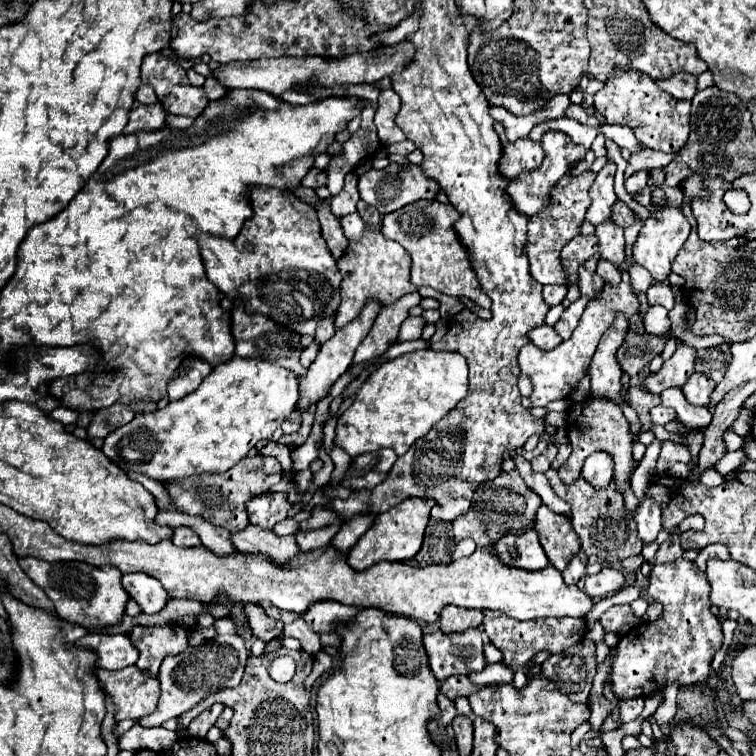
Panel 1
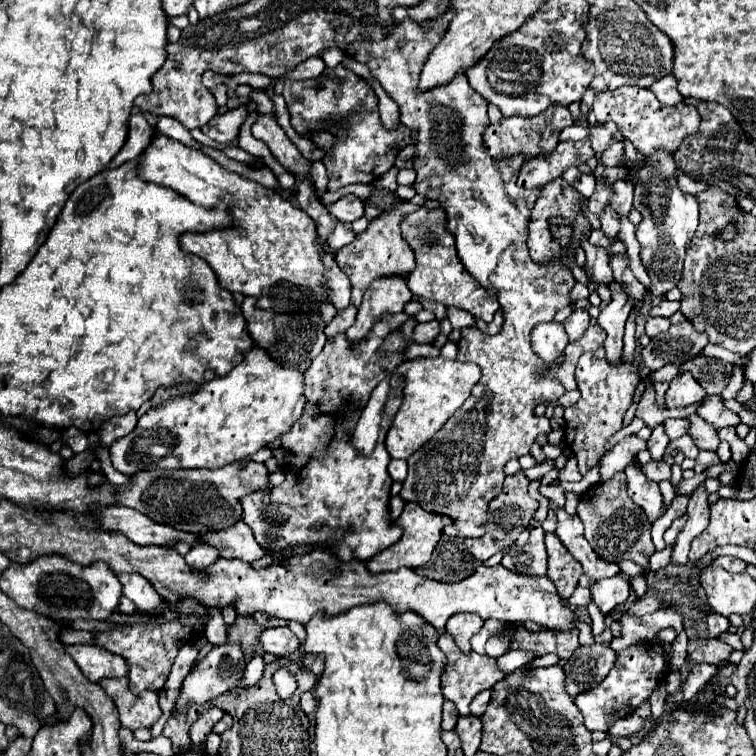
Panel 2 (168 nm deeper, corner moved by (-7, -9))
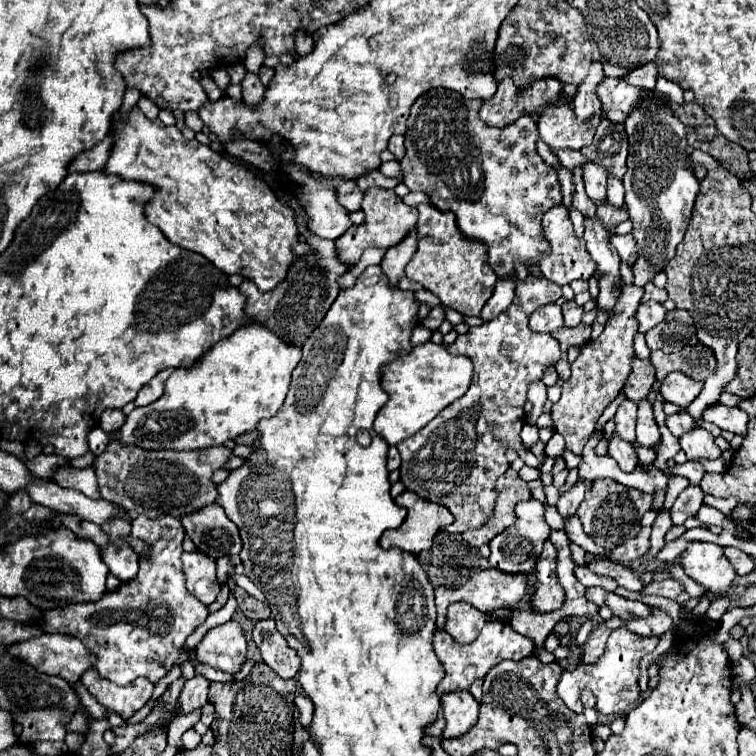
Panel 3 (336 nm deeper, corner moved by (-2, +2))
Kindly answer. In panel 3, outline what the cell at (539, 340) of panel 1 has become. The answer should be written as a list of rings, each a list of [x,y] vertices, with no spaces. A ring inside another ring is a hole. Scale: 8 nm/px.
[[[555,303],[543,305],[529,315],[529,327],[535,333],[551,333],[559,329],[559,325],[563,325],[563,317],[561,317],[561,307]]]

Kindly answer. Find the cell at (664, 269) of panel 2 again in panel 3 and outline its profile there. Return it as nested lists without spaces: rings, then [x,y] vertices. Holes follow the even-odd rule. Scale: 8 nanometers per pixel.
[[[655,93],[653,97],[641,99],[635,105],[635,109],[627,115],[625,131],[629,137],[627,173],[623,177],[625,205],[633,223],[633,237],[639,247],[637,261],[631,265],[631,271],[633,271],[633,283],[639,287],[645,287],[649,281],[653,281],[653,277],[659,271],[663,271],[663,265],[667,265],[667,261],[671,261],[671,257],[675,255],[675,247],[683,241],[687,221],[691,219],[691,209],[699,193],[699,181],[685,165],[685,149],[687,149],[685,125],[675,117],[669,97]]]

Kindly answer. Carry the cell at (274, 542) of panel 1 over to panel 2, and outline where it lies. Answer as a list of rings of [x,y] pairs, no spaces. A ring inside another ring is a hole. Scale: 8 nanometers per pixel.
[[[240,522],[232,528],[220,530],[220,532],[204,534],[202,542],[208,542],[210,546],[218,548],[222,558],[240,558],[244,562],[254,562],[254,560],[260,560],[262,556],[268,554],[268,550],[264,550],[254,540],[252,530],[244,522]]]

